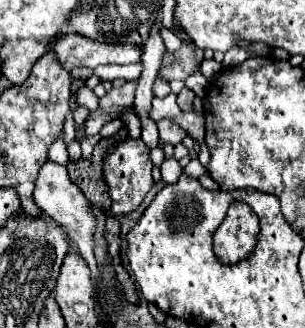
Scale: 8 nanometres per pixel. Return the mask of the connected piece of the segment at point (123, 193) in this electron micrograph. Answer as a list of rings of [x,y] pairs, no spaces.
[[[123,140],[115,152],[111,152],[107,158],[105,158],[105,164],[103,164],[103,174],[105,174],[105,182],[109,186],[109,194],[111,194],[111,200],[113,200],[113,206],[111,206],[111,212],[115,216],[125,216],[129,212],[133,212],[145,198],[145,194],[153,188],[153,178],[151,178],[151,170],[153,170],[153,164],[149,160],[149,148],[143,144],[143,140]]]

